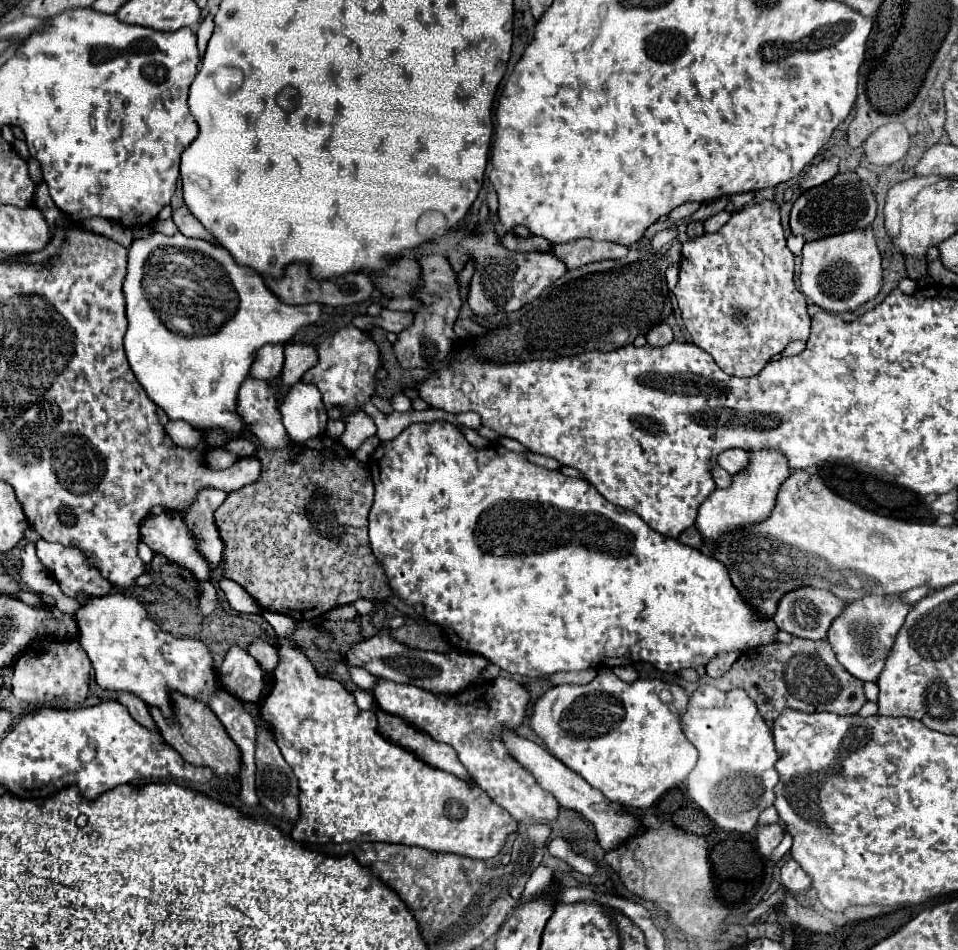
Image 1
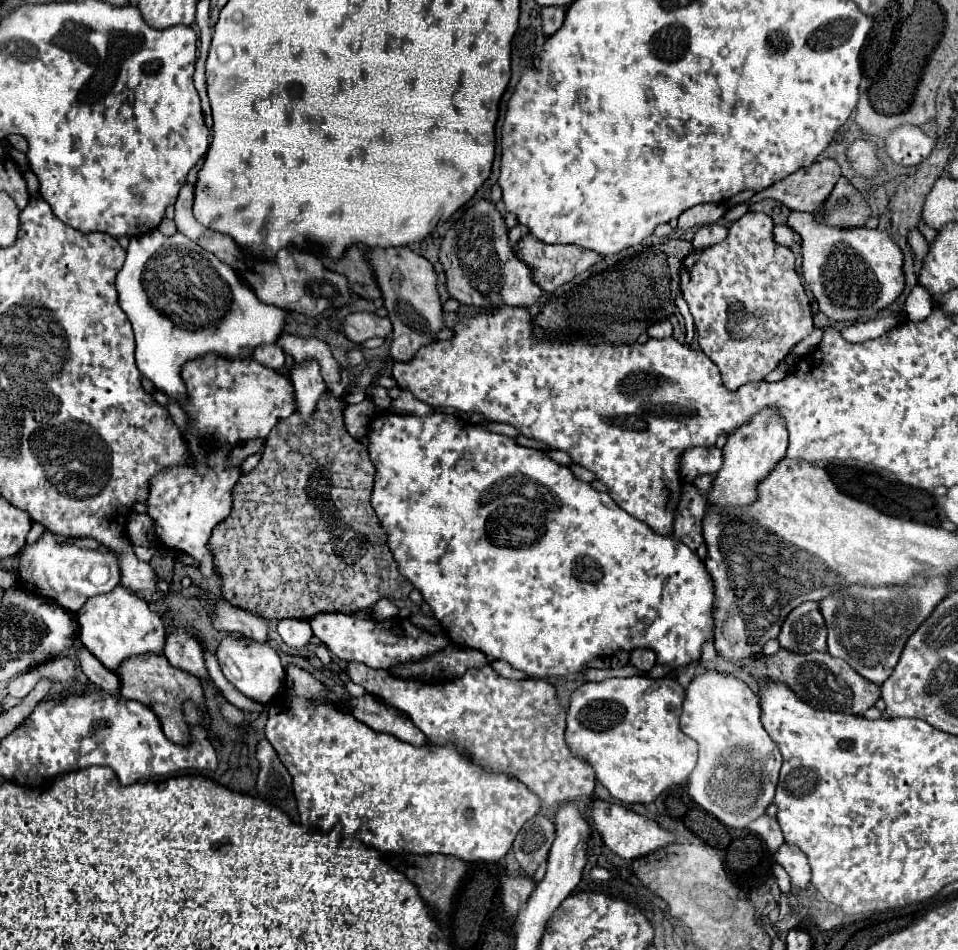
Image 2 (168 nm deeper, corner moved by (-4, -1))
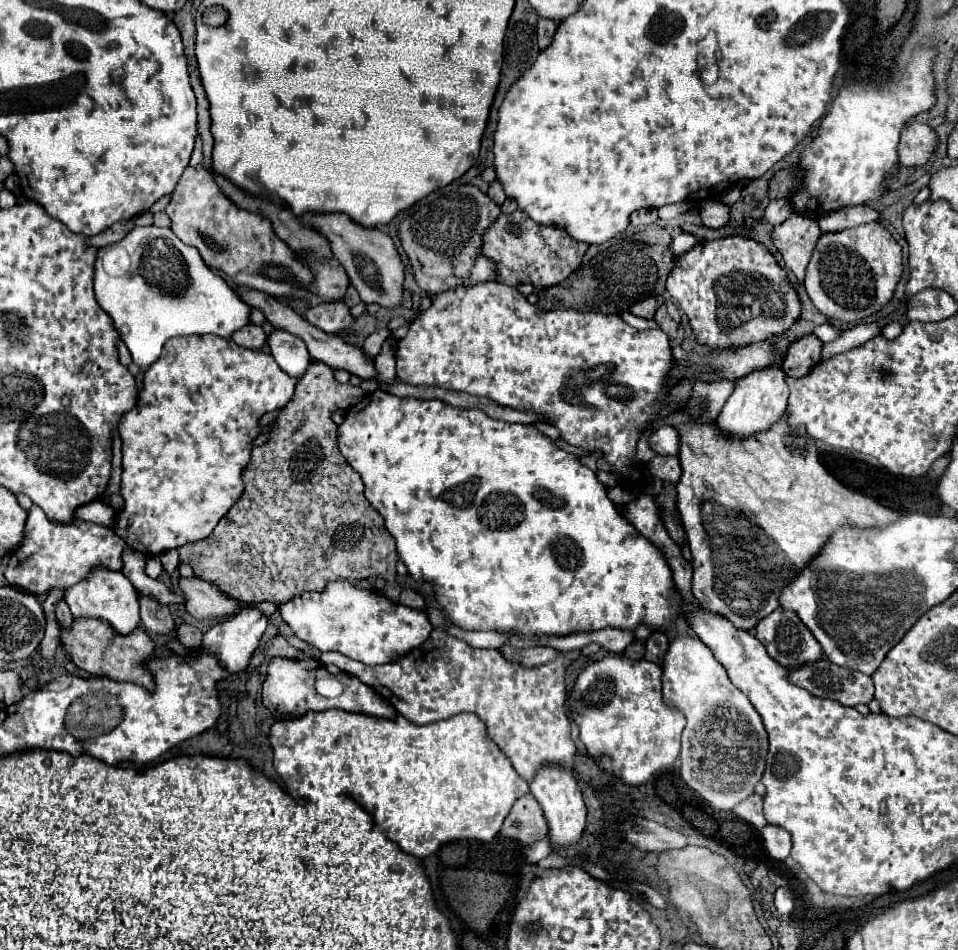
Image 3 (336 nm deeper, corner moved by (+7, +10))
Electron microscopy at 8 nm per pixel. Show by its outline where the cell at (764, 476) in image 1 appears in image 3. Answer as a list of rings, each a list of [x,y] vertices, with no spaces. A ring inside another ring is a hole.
[[[762,369],[752,371],[736,383],[734,393],[728,397],[724,409],[716,419],[716,427],[726,437],[752,437],[762,431],[768,431],[776,421],[782,419],[788,401],[788,385],[784,381],[784,371],[780,369]]]

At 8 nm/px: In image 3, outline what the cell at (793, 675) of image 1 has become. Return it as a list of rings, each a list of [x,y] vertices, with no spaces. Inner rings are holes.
[[[814,661],[790,669],[788,681],[812,695],[830,697],[848,707],[874,699],[874,685],[868,675],[848,667],[836,667],[830,661]]]

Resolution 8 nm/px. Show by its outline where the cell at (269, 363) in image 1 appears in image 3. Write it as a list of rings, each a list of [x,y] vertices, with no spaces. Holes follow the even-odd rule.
[[[250,323],[248,327],[236,331],[232,335],[232,341],[238,343],[240,347],[246,347],[246,349],[262,349],[264,343],[266,343],[266,333],[262,327]]]

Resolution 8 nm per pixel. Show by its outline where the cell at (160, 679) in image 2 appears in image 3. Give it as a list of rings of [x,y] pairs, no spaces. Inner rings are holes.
[[[88,619],[88,621],[74,621],[70,631],[62,631],[60,635],[62,645],[72,655],[72,661],[98,677],[110,677],[112,681],[132,681],[136,685],[146,687],[148,691],[154,691],[154,675],[148,669],[148,661],[154,657],[156,643],[146,635],[146,631],[136,629],[130,635],[116,633],[106,621],[100,619]]]

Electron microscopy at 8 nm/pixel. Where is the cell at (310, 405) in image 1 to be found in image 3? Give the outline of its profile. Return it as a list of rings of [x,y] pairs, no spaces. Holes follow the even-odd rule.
[[[288,331],[270,333],[268,347],[270,347],[270,353],[274,355],[276,363],[280,365],[280,369],[286,371],[294,379],[300,379],[312,363],[312,357],[308,355],[304,341]]]

